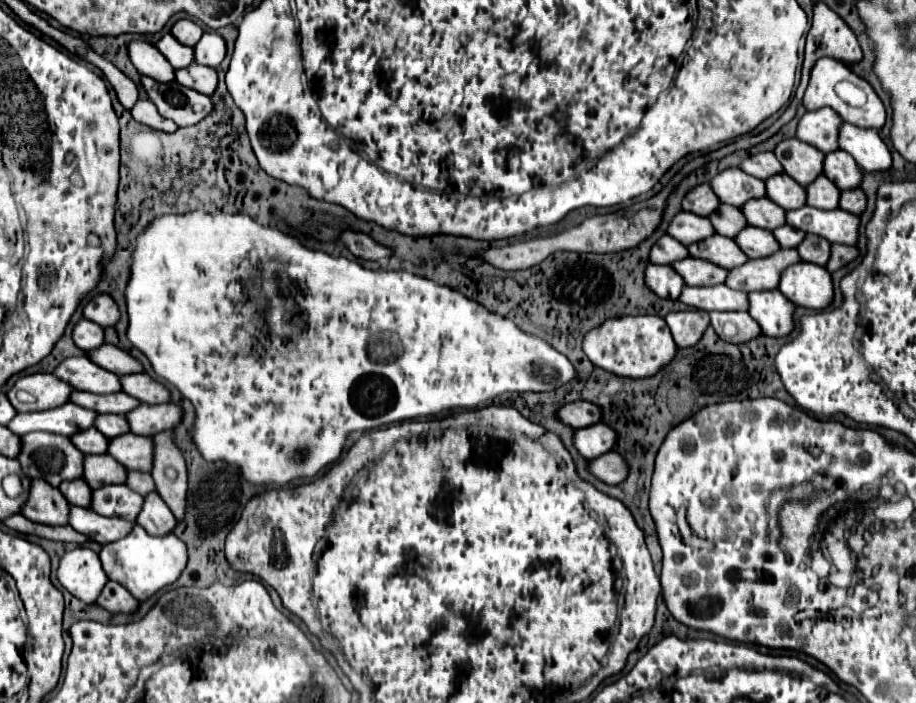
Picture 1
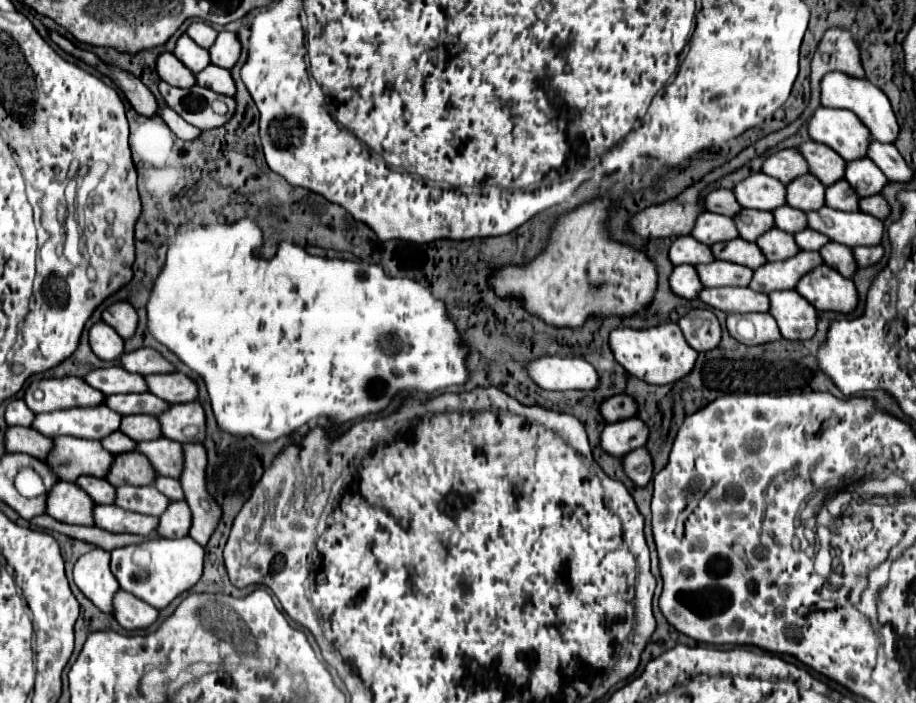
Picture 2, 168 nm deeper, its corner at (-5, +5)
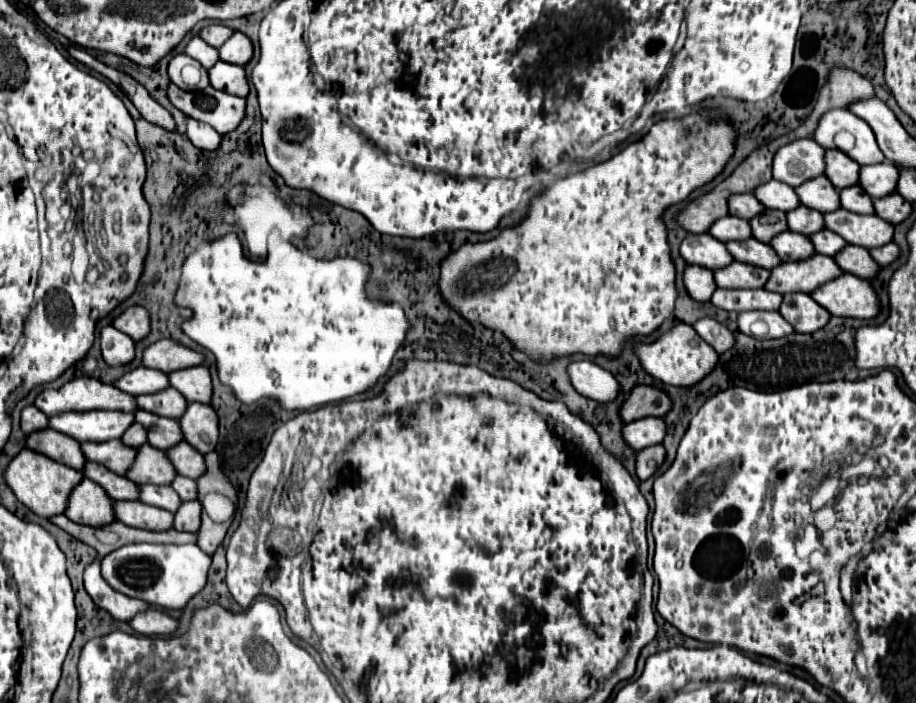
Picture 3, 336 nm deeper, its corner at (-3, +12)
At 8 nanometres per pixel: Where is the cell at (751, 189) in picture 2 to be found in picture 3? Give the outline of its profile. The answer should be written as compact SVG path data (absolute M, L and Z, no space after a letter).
M770 180L766 184L760 184L758 188L752 190L752 194L766 206L766 208L776 208L782 212L788 212L800 204L798 196L794 194L794 188L788 184L782 184L778 180Z

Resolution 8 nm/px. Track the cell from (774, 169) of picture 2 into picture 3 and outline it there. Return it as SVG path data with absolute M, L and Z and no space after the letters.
M812 138L794 140L774 154L772 176L792 188L824 174L824 148Z

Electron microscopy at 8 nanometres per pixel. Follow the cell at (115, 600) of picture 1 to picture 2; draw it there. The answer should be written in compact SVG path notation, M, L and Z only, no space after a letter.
M122 589L116 593L114 617L124 629L130 629L130 631L148 629L152 623L156 623L158 615L160 615L158 609L136 599L132 593L126 593Z

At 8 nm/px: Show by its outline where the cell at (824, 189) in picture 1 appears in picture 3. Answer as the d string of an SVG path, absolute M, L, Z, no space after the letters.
M858 184L840 190L840 204L842 204L842 208L846 208L850 212L874 214L872 198L866 192L862 192L862 188L858 188Z

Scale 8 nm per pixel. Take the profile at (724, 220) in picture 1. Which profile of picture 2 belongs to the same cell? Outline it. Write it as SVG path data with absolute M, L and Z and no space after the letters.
M742 209L740 215L736 215L736 227L740 231L740 237L746 241L756 241L766 231L774 229L774 215L770 211L756 211L756 209Z

